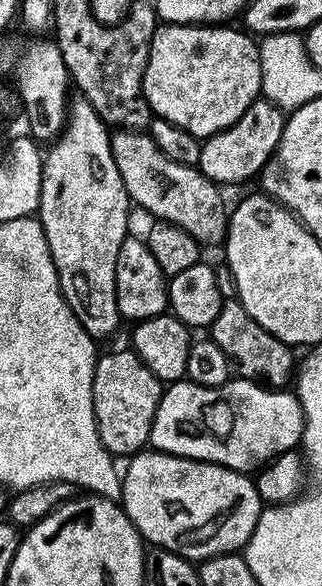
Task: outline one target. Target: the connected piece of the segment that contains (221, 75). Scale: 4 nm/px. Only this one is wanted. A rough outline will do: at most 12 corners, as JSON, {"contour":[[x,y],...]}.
{"contour":[[171,22],[147,42],[150,111],[202,140],[262,93],[258,43]]}

